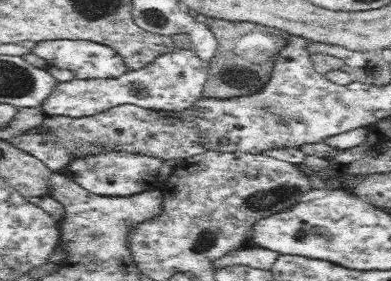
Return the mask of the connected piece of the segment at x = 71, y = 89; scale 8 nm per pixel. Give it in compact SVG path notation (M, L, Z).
M174 48L170 53L165 53L145 69L139 71L130 70L118 80L82 80L73 79L67 83L58 83L50 97L46 99L42 105L45 116L50 117L72 117L72 119L80 119L80 117L88 117L95 113L103 112L105 109L116 107L117 105L134 104L138 107L151 110L160 110L161 112L182 111L192 107L202 98L204 84L209 79L208 63L200 60L196 52L191 49Z

